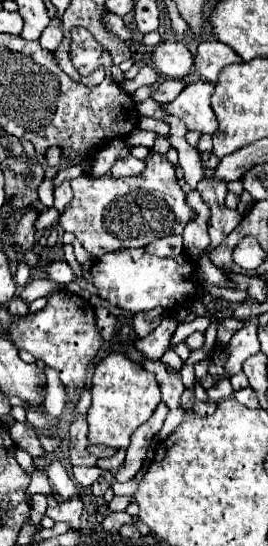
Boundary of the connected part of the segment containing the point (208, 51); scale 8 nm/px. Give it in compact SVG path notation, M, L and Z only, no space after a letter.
M203 41L195 53L195 69L209 83L215 83L219 73L233 63L243 63L243 59L221 41Z

